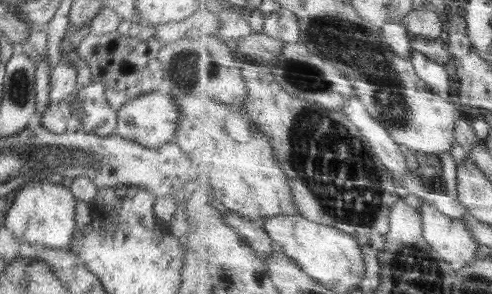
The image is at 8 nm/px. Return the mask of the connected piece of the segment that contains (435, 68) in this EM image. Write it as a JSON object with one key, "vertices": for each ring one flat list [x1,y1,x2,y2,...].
{"vertices":[[414,50,410,60,414,63,420,78,423,78,436,93,452,96,455,91,451,88,450,74,446,65,432,60,426,53]]}

